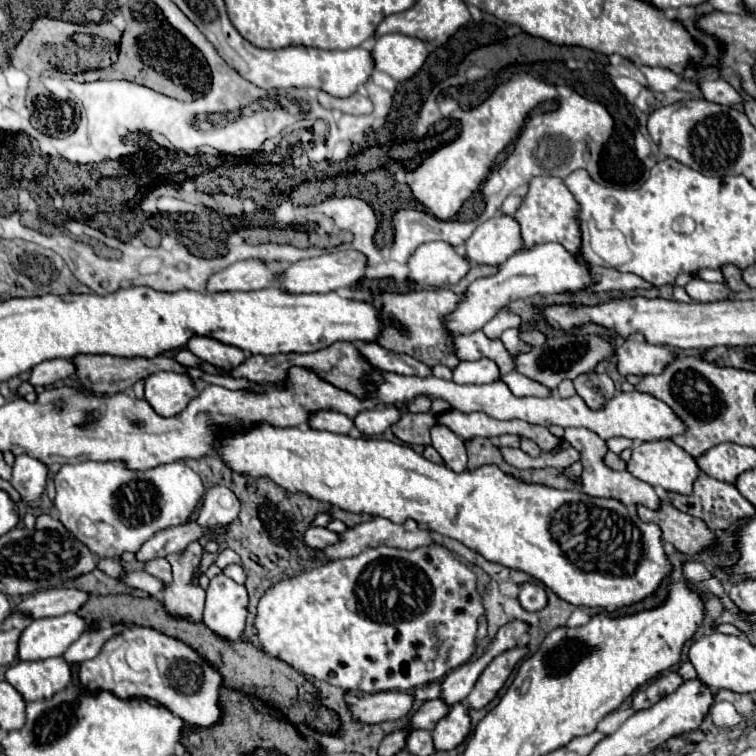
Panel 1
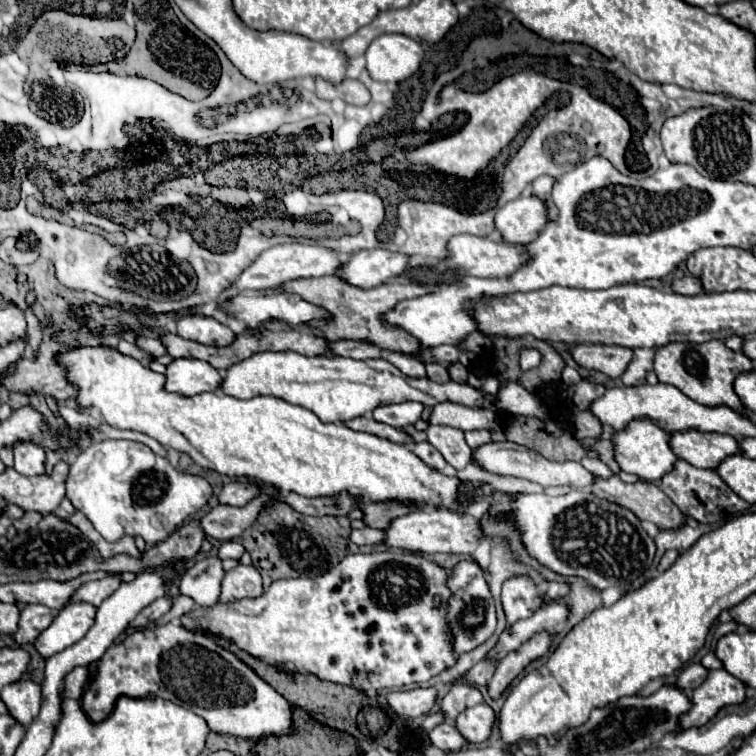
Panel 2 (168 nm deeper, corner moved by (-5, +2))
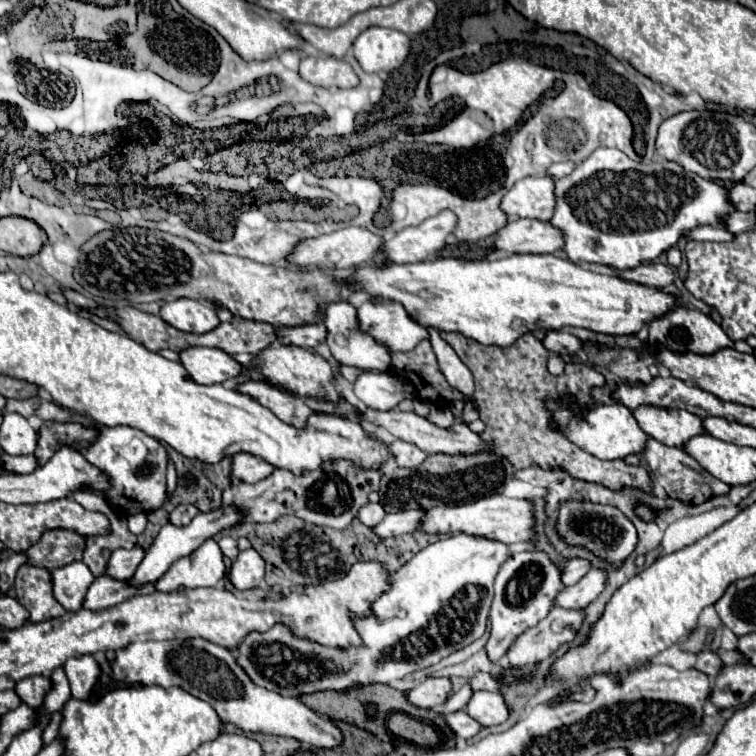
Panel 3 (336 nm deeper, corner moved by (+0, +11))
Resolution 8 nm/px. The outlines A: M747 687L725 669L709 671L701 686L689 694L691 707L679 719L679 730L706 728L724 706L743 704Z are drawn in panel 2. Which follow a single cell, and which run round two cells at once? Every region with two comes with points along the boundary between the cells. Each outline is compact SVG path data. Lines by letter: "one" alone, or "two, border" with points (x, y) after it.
A: one

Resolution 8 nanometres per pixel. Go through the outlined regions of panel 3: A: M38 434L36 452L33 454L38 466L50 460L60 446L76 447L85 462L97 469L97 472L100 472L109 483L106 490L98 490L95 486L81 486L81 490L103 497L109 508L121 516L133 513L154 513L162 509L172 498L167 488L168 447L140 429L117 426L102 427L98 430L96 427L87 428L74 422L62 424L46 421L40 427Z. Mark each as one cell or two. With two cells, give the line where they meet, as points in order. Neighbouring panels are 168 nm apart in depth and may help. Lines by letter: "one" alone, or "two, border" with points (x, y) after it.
A: two, border (98, 430), (91, 440), (84, 445), (76, 447)

